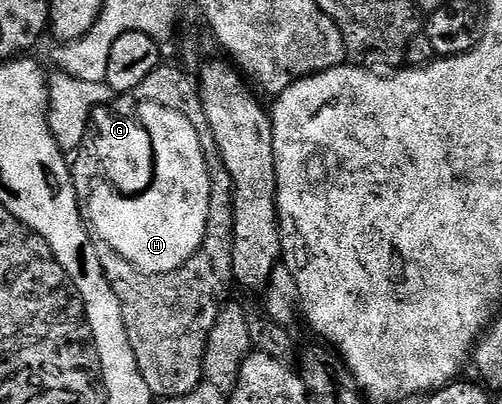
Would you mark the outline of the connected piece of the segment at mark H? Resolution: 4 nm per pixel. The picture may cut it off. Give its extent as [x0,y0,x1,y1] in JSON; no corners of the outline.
[91,105,213,275]

